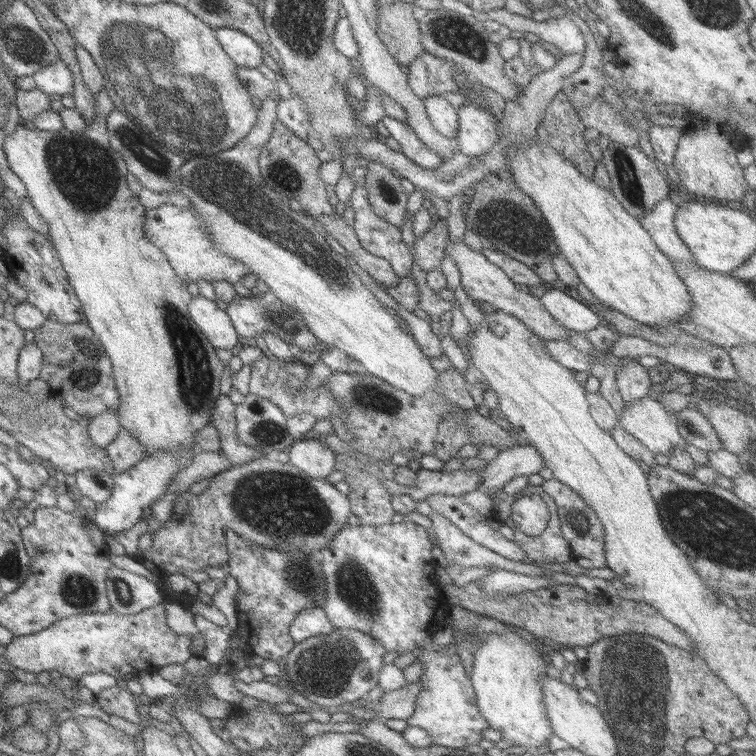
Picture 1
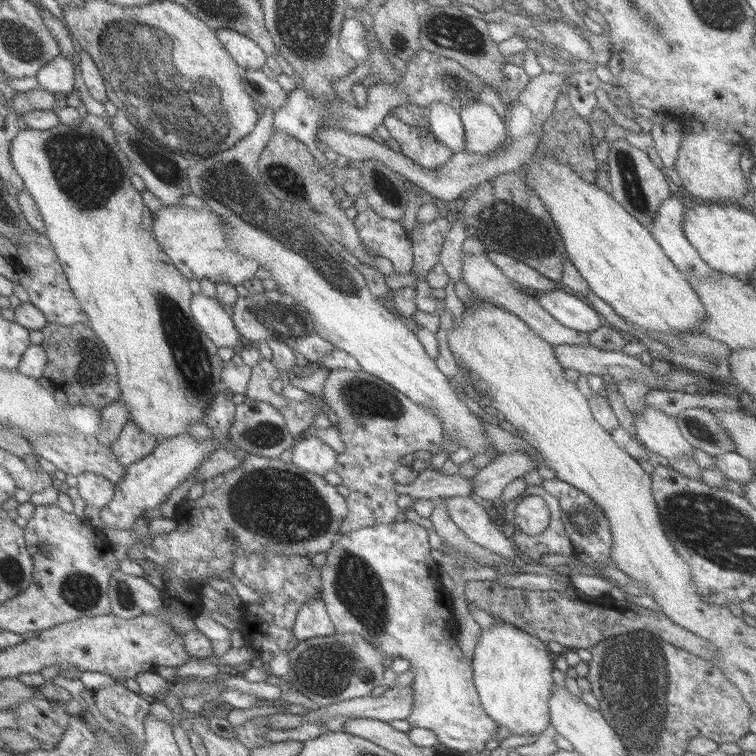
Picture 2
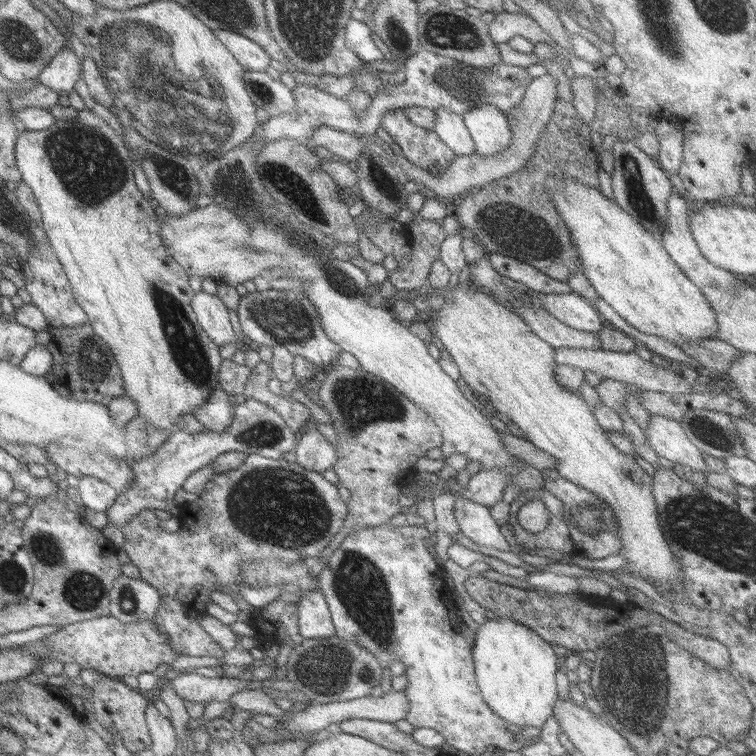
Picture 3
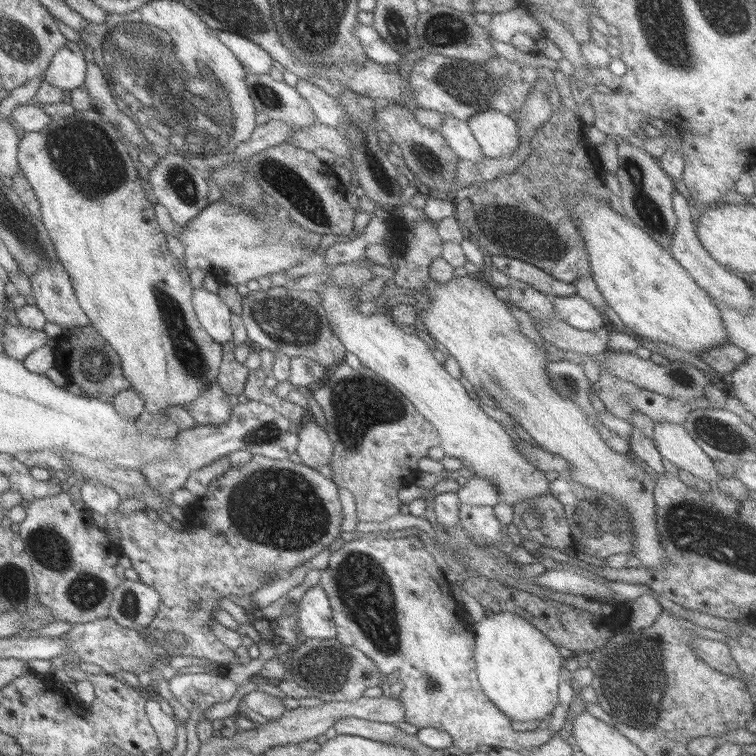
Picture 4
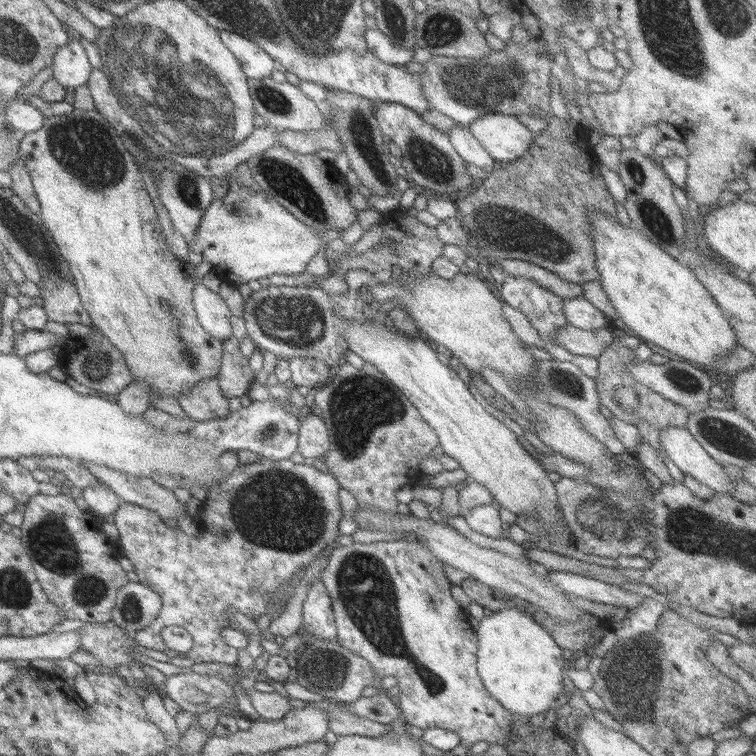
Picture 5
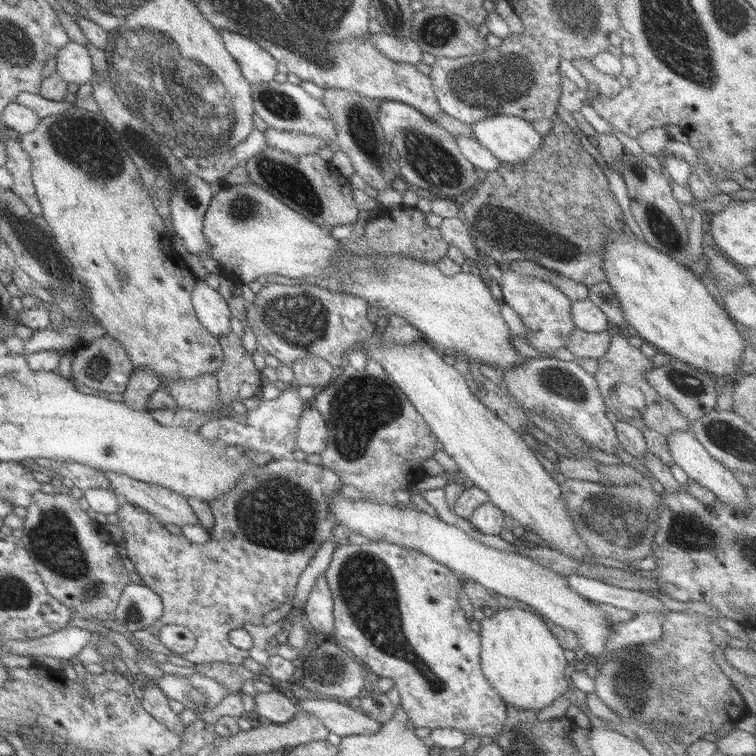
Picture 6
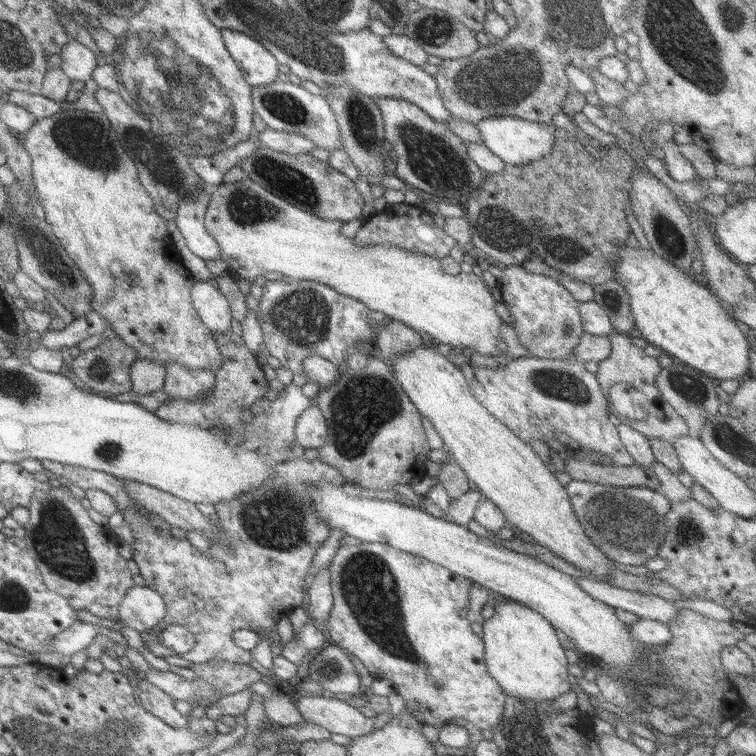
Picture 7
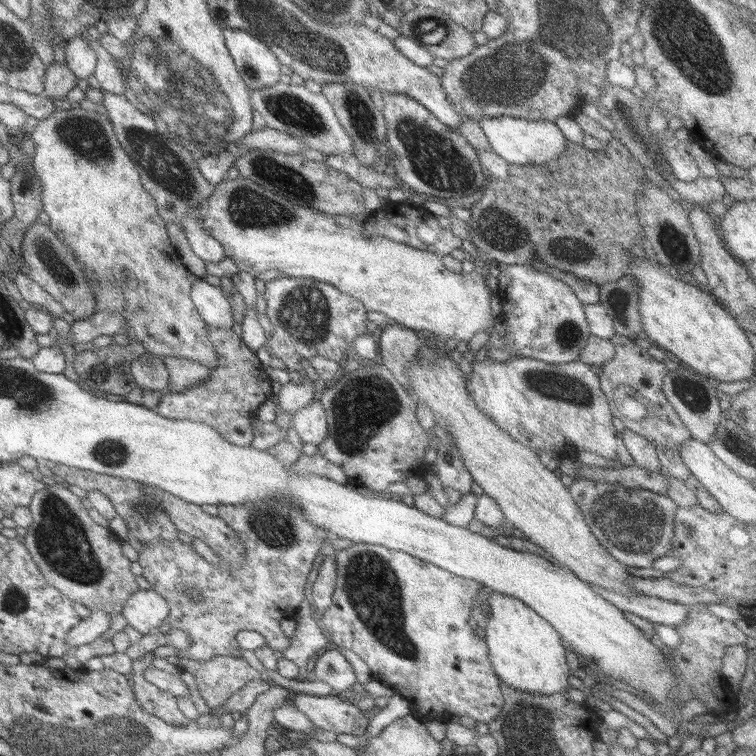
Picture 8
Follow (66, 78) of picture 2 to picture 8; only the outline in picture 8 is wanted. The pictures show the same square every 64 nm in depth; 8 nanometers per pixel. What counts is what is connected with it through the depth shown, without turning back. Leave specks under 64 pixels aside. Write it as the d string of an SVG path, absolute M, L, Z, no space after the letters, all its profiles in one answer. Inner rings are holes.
M72 37L63 47L63 64L75 78L86 80L93 75L96 57L85 39Z

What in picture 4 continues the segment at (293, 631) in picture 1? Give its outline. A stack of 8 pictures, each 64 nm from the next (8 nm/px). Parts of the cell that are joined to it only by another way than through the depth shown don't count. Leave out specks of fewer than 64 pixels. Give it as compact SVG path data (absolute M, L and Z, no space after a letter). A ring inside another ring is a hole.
M315 584L302 595L296 604L298 630L307 639L329 640L336 638L331 608L325 591Z

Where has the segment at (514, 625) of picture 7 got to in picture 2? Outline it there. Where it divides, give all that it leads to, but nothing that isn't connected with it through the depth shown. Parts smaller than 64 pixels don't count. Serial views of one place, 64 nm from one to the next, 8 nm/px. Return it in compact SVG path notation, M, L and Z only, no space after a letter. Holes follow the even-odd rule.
M496 621L489 630L480 631L470 663L473 686L483 712L492 718L498 727L510 730L511 735L523 734L523 732L538 735L549 724L548 700L551 696L552 684L554 684L551 677L554 660L554 655L544 642L515 626Z

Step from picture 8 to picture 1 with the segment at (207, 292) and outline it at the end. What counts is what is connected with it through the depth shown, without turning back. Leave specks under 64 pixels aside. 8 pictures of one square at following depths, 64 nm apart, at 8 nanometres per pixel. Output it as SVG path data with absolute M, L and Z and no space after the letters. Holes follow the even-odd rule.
M199 294L192 296L188 315L215 349L230 350L237 344L237 334L227 313L219 309L214 301Z

